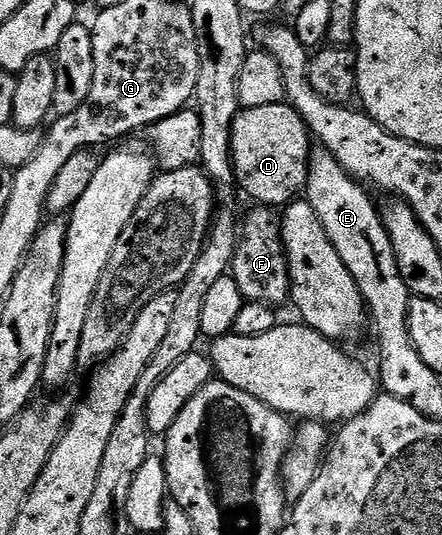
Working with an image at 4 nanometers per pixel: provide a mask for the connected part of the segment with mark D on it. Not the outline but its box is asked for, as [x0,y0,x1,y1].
[231,102,313,206]

